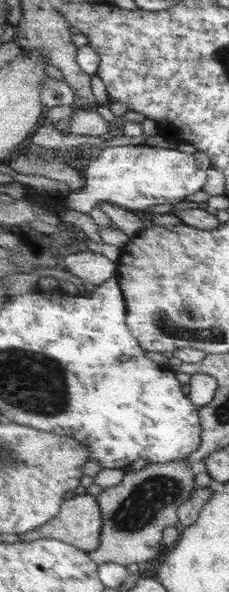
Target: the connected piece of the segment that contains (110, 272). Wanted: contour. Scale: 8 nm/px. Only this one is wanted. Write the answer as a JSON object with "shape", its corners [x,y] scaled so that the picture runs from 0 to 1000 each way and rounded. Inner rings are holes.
{"shape":[[[402,424],[314,427],[262,436],[262,443],[279,456],[415,483],[507,468],[515,459],[511,441],[489,443],[463,432]]]}

